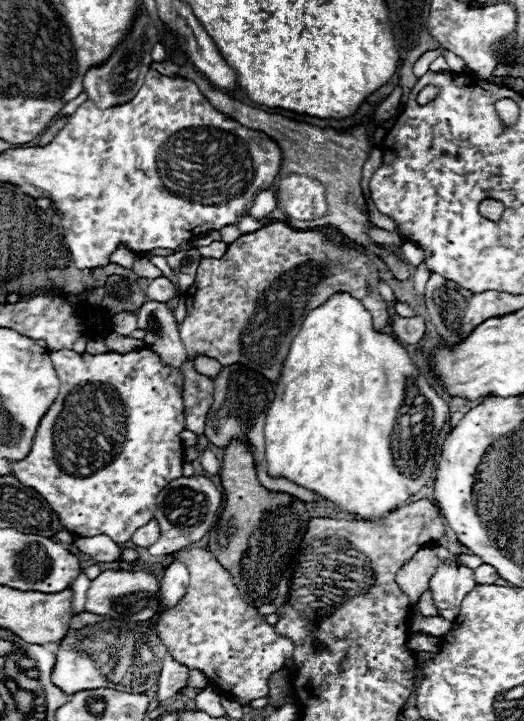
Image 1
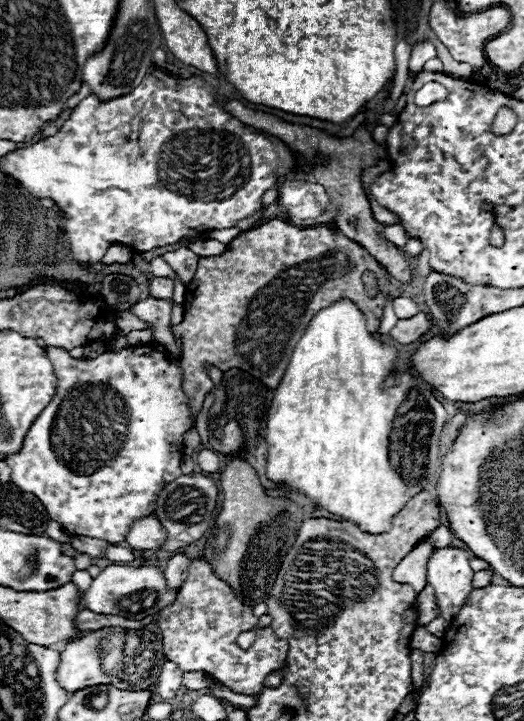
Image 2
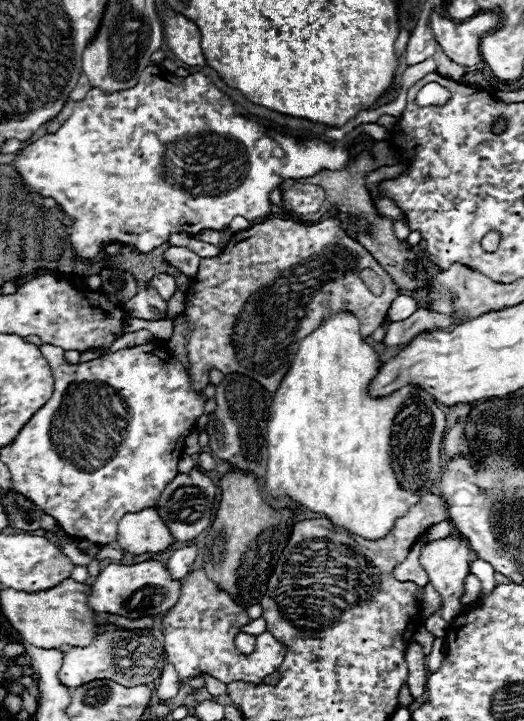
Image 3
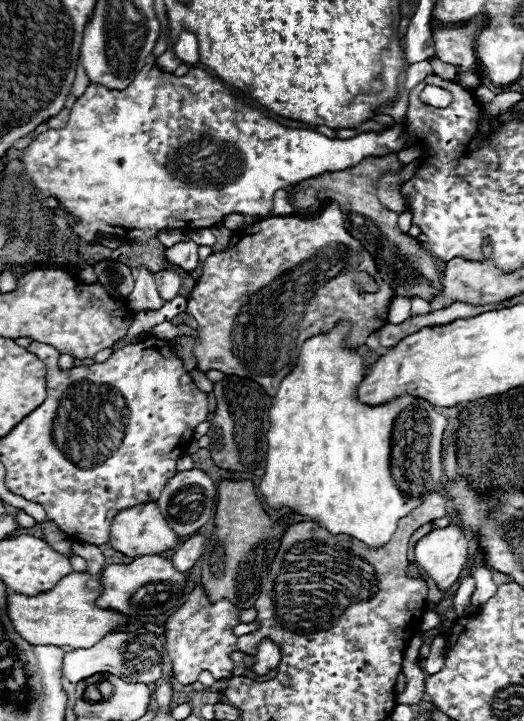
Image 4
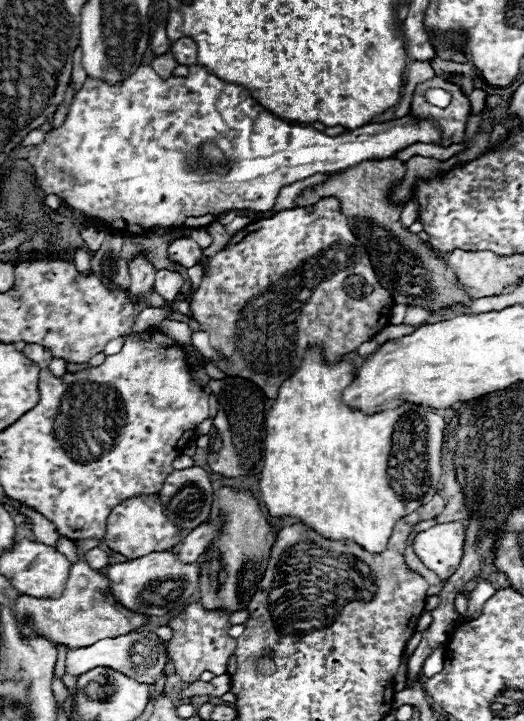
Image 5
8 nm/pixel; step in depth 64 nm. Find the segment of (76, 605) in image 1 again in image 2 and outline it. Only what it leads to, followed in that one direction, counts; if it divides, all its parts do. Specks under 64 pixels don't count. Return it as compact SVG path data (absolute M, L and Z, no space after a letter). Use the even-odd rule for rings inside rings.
M78 570L78 572L74 572L74 576L72 576L72 582L78 586L80 594L83 595L84 591L88 589L88 586L90 586L92 578L90 578L90 574L88 574L86 570Z

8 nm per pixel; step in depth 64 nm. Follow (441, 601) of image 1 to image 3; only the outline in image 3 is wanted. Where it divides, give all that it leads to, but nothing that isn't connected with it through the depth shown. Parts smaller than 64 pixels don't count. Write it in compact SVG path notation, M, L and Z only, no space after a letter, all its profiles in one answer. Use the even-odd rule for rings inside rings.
M450 536L446 540L438 540L438 542L428 542L422 550L420 564L426 570L426 574L430 578L430 584L442 596L440 616L446 622L452 622L462 610L460 598L464 594L464 578L470 574L470 560L472 560L472 550L468 548L468 544L462 538L456 538L456 536Z

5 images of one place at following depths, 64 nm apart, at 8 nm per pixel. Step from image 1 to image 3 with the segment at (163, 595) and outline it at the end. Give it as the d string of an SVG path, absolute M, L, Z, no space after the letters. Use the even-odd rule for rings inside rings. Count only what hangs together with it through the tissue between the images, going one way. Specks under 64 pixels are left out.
M194 544L174 550L174 554L166 562L166 568L170 568L170 576L174 576L174 580L182 580L190 572L196 556L198 556L198 550Z

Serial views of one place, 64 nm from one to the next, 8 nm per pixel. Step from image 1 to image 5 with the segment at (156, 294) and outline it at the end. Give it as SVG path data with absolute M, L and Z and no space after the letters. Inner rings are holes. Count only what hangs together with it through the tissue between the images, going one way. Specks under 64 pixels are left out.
M158 270L158 272L156 272L154 286L156 286L156 292L158 292L164 300L172 302L172 300L178 296L180 288L182 288L182 276L180 276L178 272Z

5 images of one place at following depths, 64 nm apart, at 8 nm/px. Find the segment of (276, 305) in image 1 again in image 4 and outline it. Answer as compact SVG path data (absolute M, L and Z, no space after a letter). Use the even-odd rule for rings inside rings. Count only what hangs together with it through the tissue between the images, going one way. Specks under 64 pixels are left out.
M336 202L324 204L318 216L272 216L262 222L250 224L234 232L226 250L216 252L204 260L202 276L196 280L188 296L186 312L198 322L198 336L194 338L194 358L200 372L220 370L224 374L238 374L256 380L270 396L276 396L280 382L296 366L302 344L320 332L330 330L338 320L352 322L352 334L348 346L362 346L366 338L380 330L388 320L388 306L394 298L394 290L386 284L372 260L372 256L354 240L346 228L344 218ZM366 270L380 286L376 294L362 292L354 284L356 272Z

